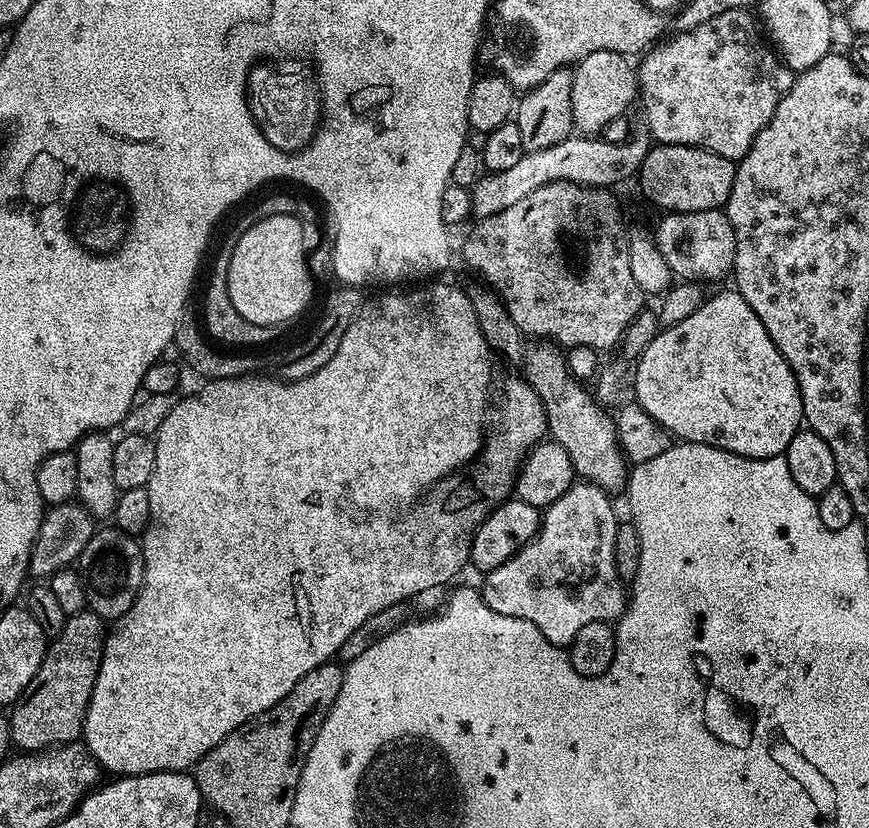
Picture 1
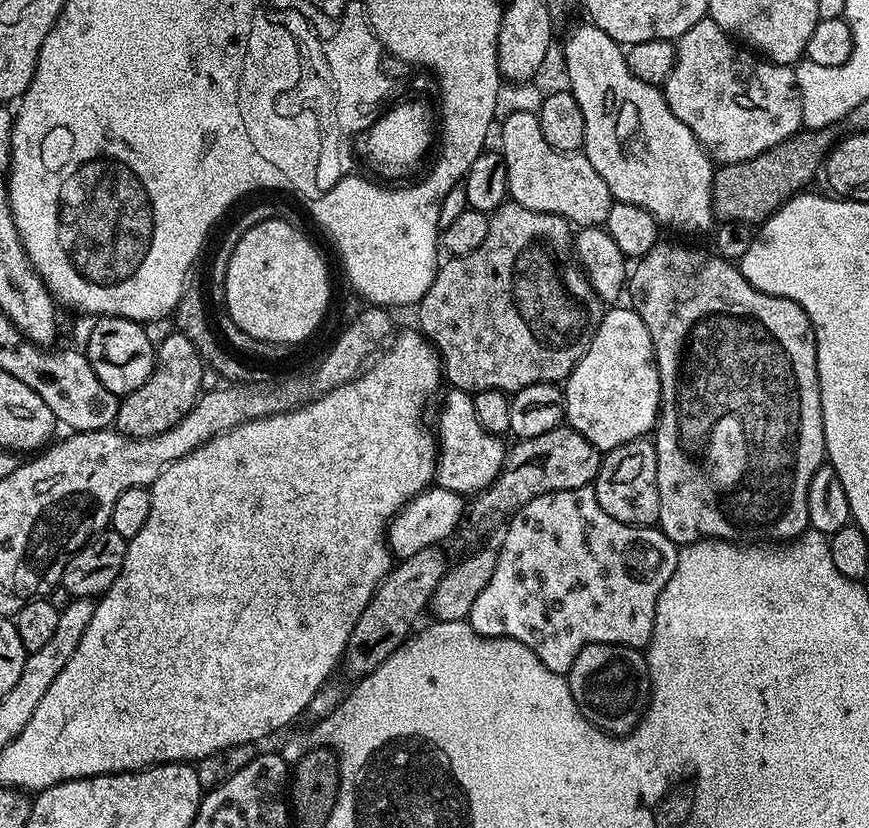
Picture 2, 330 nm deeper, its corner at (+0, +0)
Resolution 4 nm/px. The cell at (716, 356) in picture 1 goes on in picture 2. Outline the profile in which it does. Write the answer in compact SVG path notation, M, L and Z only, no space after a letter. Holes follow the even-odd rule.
M620 306L605 311L586 354L562 384L567 427L585 436L601 453L647 437L660 415L660 379L650 330L635 308L616 307Z

